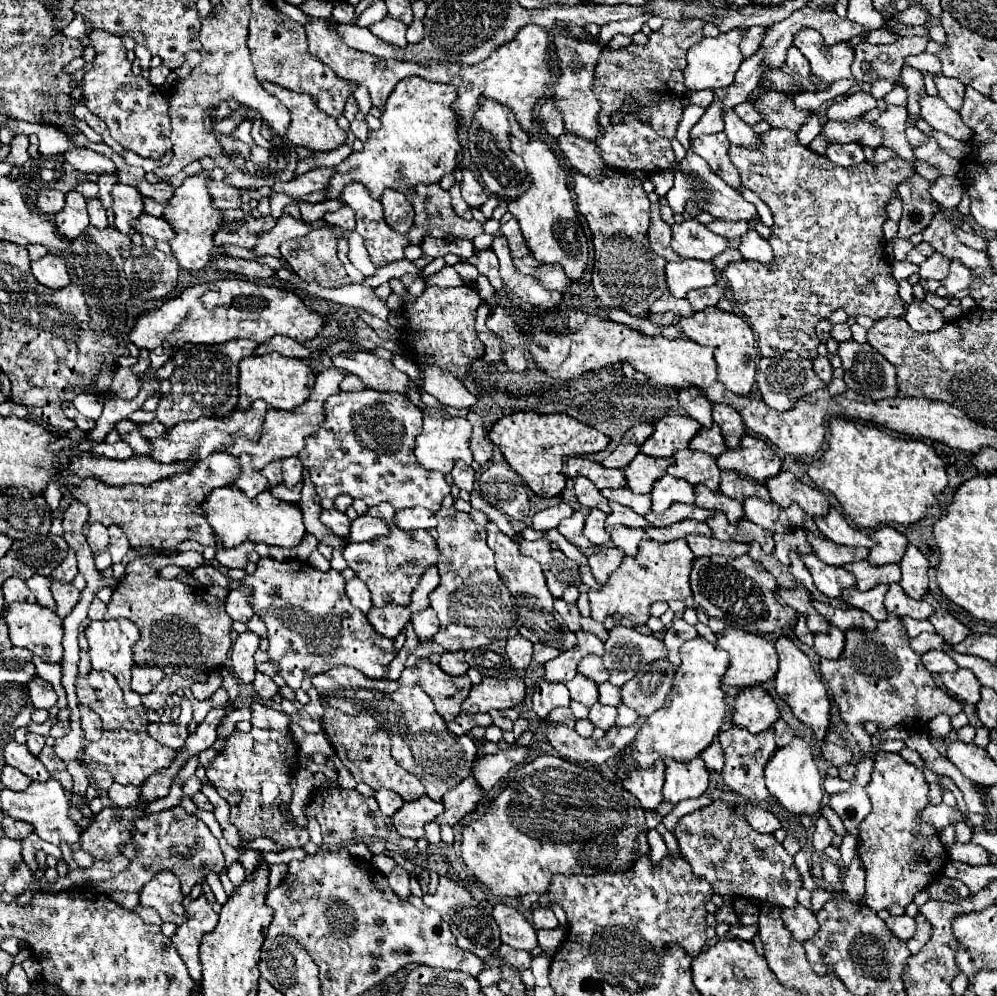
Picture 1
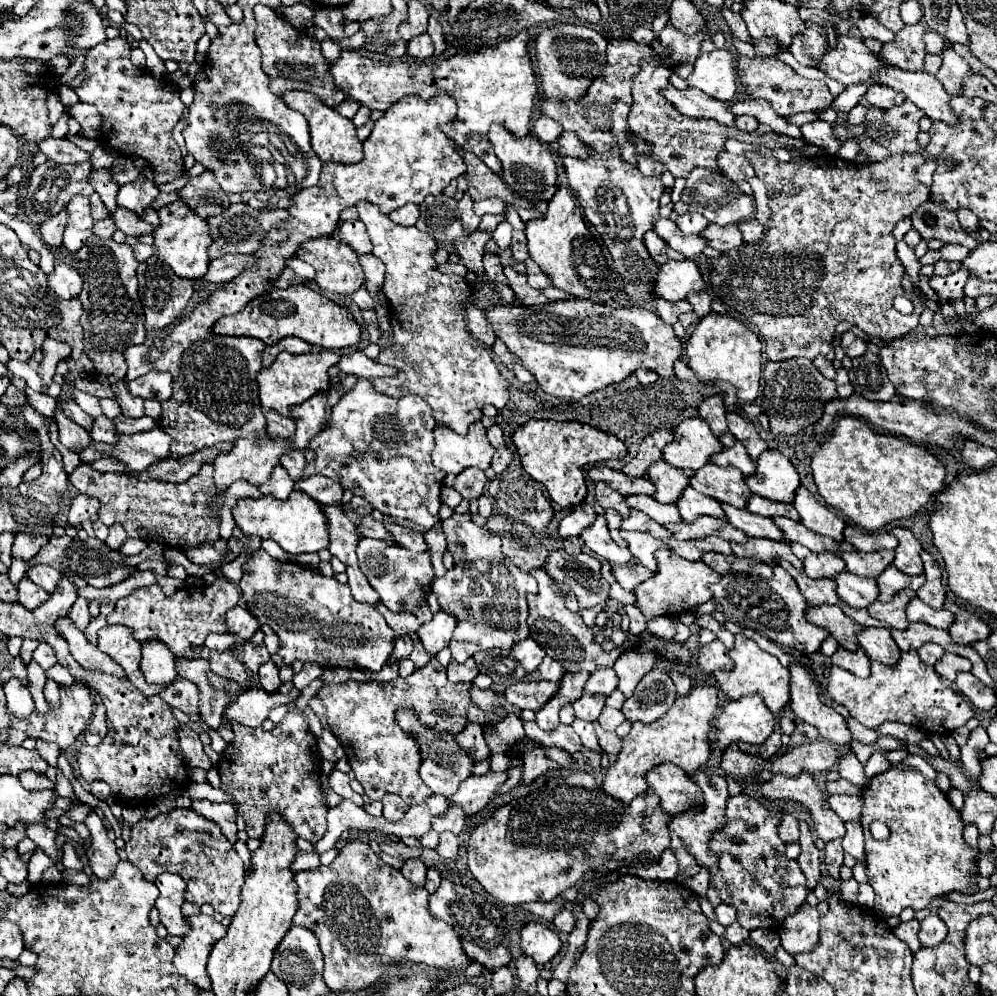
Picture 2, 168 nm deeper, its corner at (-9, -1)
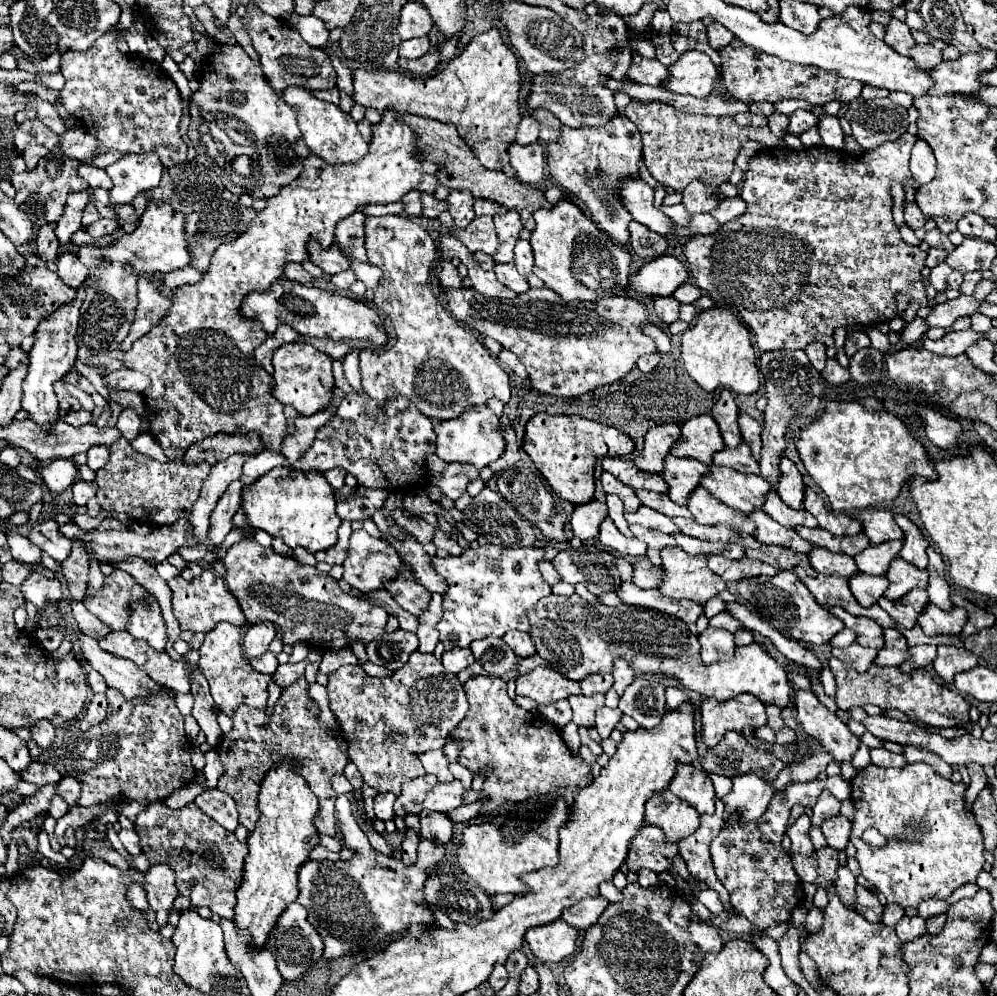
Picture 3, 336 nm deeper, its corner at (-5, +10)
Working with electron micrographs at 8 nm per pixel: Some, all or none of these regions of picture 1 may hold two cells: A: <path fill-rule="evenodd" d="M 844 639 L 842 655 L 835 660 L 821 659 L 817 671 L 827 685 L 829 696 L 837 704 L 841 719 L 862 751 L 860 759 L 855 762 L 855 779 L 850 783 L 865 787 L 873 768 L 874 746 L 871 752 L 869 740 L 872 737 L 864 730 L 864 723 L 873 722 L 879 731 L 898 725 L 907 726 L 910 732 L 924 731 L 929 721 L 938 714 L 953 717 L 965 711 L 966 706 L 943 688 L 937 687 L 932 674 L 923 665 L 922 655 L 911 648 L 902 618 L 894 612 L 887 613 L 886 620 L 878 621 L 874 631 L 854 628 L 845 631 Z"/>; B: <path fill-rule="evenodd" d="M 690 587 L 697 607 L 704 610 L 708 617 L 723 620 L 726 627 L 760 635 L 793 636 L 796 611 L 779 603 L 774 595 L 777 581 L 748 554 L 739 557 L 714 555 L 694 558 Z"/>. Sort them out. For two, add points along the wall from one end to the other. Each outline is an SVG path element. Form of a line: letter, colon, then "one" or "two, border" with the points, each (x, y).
A: one
B: one

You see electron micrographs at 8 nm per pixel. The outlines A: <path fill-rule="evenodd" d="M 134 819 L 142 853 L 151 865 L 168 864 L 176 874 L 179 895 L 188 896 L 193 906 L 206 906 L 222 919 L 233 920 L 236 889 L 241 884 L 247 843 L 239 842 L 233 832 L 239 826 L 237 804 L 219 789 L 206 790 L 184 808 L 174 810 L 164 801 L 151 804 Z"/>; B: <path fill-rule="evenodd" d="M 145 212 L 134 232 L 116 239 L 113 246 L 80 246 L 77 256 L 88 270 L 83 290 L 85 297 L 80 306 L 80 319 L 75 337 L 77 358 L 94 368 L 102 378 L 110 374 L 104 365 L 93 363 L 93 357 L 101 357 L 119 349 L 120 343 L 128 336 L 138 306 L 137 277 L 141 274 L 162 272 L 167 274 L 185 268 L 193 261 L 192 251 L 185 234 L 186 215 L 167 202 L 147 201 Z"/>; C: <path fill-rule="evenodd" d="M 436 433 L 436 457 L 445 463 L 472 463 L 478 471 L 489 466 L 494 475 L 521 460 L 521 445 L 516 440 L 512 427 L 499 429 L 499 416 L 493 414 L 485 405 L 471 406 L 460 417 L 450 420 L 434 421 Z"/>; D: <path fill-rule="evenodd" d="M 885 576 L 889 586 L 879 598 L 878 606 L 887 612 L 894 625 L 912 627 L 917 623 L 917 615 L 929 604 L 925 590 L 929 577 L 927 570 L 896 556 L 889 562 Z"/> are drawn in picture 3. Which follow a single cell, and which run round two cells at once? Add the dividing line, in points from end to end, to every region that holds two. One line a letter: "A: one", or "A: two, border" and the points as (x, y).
A: two, border (193, 801), (201, 811), (232, 833)
B: two, border (103, 248), (102, 251), (109, 258), (128, 262), (138, 275)
C: two, border (499, 429), (500, 435), (504, 440), (504, 449), (488, 465)
D: two, border (924, 589), (917, 586), (913, 587), (897, 599), (890, 599), (883, 595)

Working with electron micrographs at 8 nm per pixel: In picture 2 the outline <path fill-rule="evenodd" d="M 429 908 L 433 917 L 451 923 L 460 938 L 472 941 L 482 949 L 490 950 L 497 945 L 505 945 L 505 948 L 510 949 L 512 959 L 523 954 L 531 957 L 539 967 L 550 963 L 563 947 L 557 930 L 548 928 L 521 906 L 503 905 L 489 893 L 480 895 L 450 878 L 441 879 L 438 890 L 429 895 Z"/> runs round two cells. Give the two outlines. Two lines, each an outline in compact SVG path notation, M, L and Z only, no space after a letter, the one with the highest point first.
M450 878L441 879L438 890L429 895L429 908L433 917L451 923L460 938L472 941L482 949L490 950L497 945L505 945L505 948L510 949L512 959L517 959L523 954L520 948L523 925L537 920L521 906L503 905L489 893L480 895L470 887L453 882Z
M542 921L528 922L521 929L520 948L523 955L531 957L539 967L550 963L560 953L562 945L557 930L548 928Z

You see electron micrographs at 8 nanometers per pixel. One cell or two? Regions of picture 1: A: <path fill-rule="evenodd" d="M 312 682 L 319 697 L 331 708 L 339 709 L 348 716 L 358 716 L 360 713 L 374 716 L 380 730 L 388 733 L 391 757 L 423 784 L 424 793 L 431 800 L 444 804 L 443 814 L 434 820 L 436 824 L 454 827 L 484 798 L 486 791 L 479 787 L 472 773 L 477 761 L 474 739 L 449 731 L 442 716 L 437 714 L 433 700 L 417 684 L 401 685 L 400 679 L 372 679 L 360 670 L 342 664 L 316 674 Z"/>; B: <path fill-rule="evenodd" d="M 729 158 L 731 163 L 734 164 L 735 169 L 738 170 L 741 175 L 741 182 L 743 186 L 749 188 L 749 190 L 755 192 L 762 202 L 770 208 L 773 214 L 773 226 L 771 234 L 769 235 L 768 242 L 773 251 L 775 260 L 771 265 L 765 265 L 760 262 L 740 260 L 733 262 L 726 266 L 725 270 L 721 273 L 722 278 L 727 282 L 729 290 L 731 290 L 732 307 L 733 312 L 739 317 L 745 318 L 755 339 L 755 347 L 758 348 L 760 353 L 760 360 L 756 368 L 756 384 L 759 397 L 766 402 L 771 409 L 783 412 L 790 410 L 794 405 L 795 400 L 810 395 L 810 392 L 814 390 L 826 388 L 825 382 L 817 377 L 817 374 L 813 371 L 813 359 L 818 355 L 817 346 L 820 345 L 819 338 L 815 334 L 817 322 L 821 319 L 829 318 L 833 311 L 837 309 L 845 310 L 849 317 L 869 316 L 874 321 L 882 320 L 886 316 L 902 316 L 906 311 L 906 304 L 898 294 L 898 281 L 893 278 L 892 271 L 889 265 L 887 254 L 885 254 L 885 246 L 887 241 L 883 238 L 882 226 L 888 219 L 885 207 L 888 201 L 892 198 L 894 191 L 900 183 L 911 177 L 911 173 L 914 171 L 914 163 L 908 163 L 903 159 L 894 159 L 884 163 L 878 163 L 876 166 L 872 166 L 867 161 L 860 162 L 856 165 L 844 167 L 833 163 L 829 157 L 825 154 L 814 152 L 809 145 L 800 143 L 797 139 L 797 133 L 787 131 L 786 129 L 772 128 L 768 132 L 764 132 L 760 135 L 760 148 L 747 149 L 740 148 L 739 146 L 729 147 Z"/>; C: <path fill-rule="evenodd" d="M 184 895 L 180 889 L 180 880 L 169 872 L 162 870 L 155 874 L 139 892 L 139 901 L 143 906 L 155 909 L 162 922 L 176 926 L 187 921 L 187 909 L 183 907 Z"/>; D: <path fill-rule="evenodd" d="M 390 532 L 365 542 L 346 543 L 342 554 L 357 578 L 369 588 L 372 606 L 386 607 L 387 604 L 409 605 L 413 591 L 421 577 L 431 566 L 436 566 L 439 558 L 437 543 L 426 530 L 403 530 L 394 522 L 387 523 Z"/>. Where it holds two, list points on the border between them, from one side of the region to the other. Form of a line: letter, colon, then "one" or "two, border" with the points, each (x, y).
A: two, border (471, 772), (448, 790), (442, 796), (442, 800)
B: two, border (761, 357), (774, 356), (792, 350), (802, 357), (812, 360)
C: one
D: one

